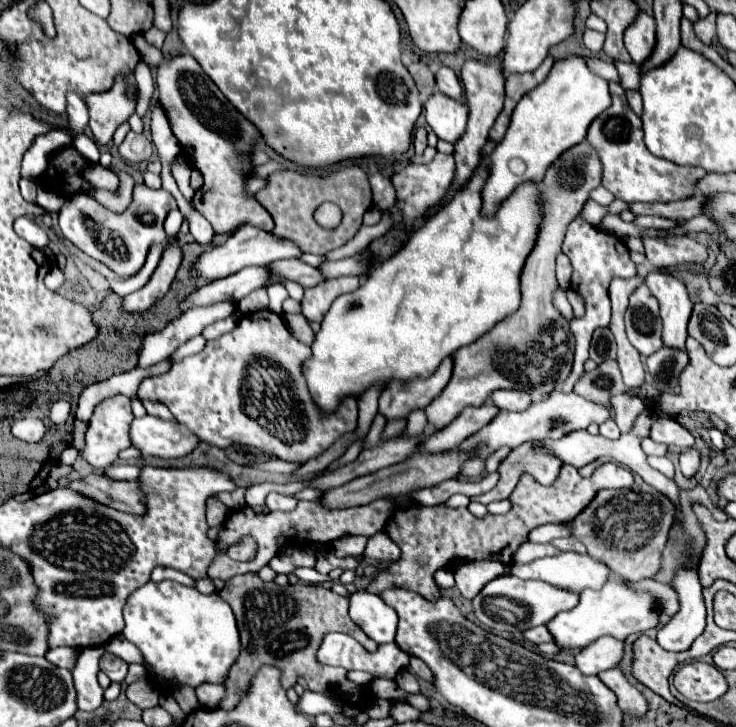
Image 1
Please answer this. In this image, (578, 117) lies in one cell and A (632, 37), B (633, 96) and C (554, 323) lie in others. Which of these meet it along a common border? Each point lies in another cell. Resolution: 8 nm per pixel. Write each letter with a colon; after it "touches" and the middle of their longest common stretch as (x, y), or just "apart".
A: apart
B: apart
C: touches (557, 158)

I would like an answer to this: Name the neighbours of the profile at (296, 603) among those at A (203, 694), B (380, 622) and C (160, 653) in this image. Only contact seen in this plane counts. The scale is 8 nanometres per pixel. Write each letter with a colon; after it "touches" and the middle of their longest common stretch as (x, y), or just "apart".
A: touches (222, 696)
B: touches (352, 620)
C: touches (237, 630)

